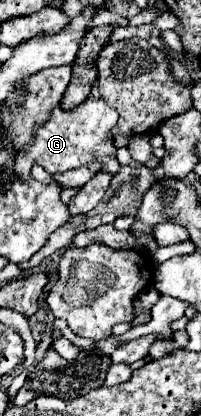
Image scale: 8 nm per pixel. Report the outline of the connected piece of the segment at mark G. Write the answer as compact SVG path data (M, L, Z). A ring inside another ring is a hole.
M88 98L80 106L72 110L64 110L60 104L50 112L50 118L36 126L34 130L34 142L20 150L16 156L16 176L24 182L32 180L30 172L32 166L38 164L42 166L48 174L60 174L68 172L80 166L90 166L90 164L100 164L102 174L116 174L120 170L120 162L116 160L116 144L114 144L114 134L112 128L118 122L118 112L108 106L102 98Z

